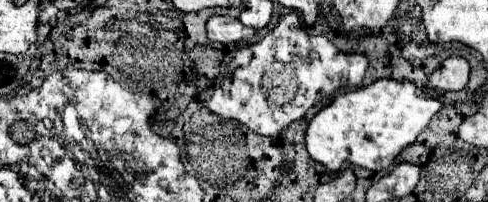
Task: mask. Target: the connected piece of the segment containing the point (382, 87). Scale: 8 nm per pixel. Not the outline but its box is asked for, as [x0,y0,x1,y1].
[307,79,443,171]

